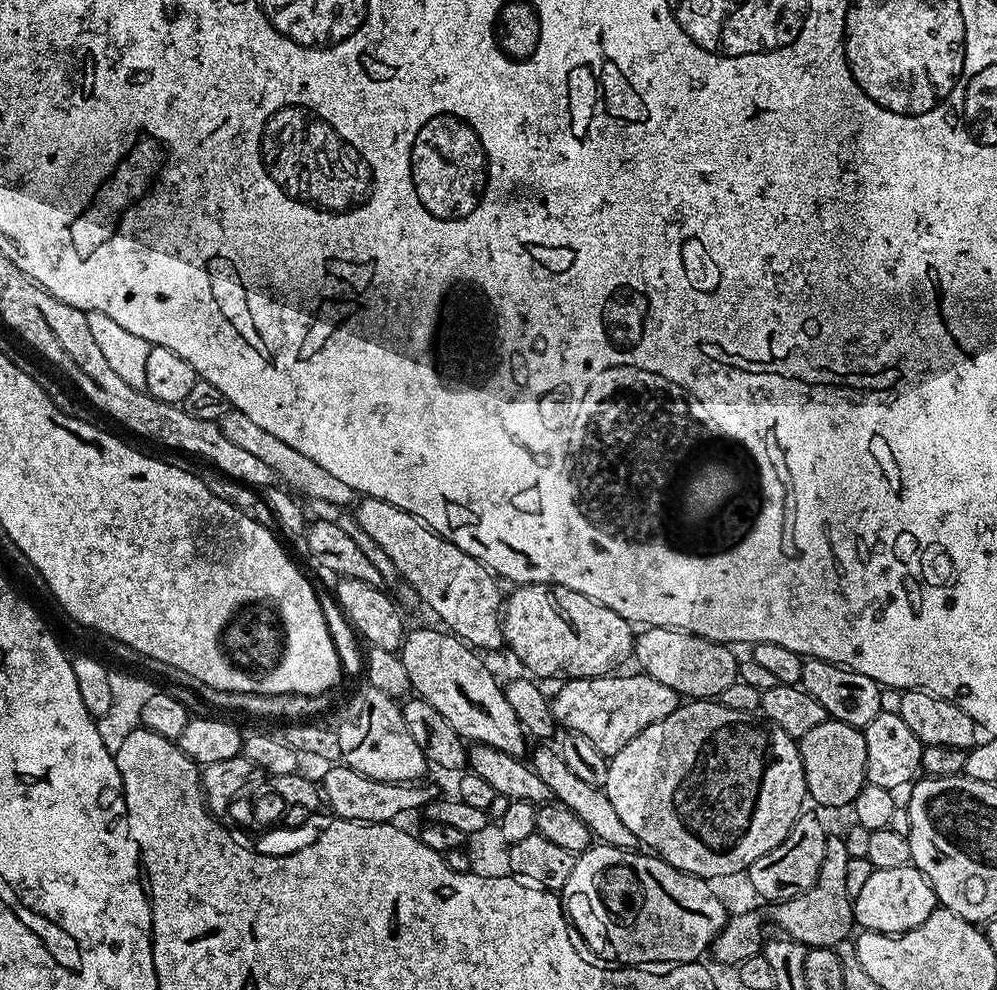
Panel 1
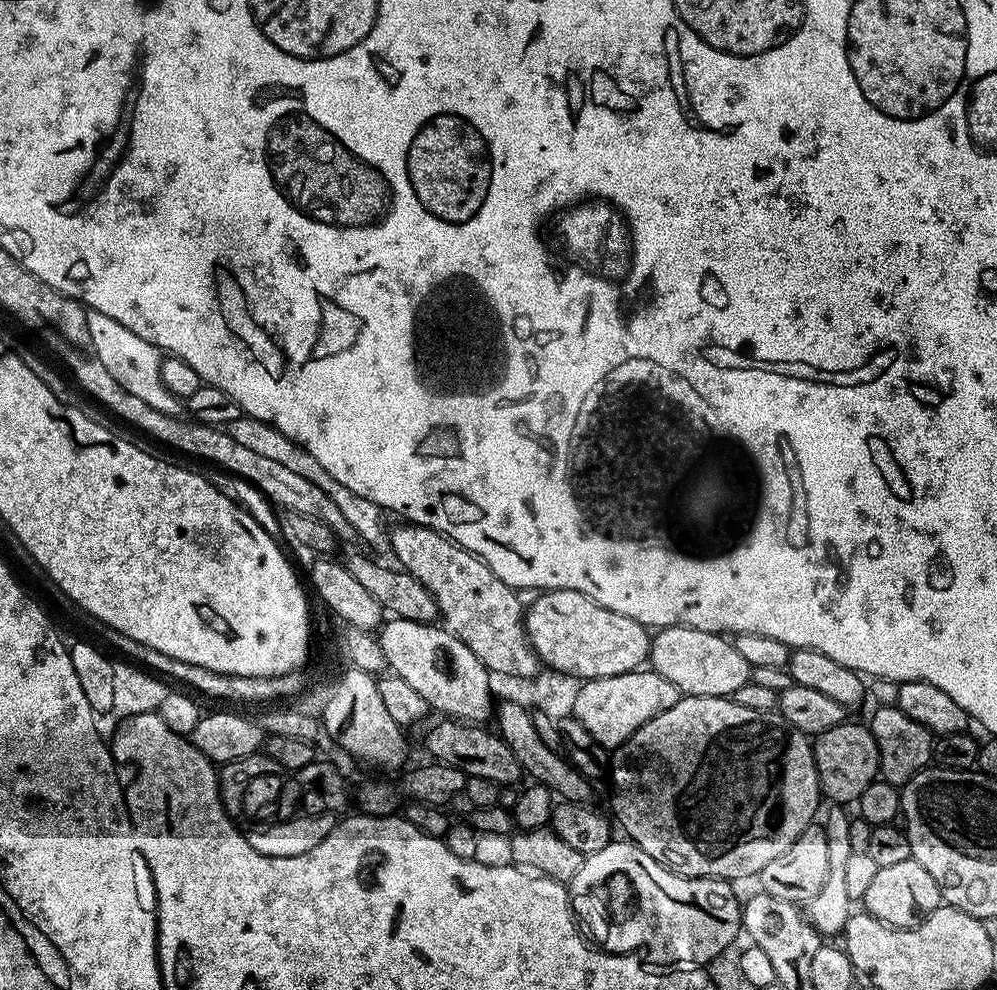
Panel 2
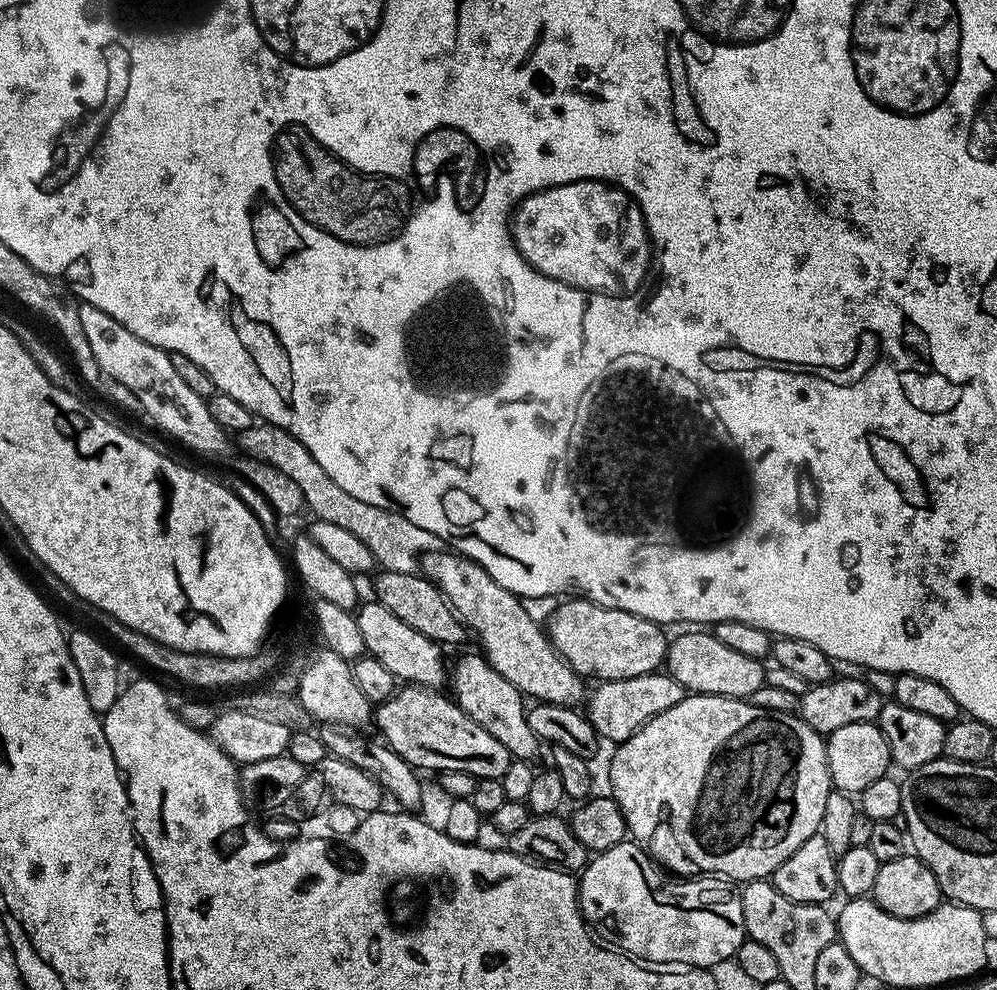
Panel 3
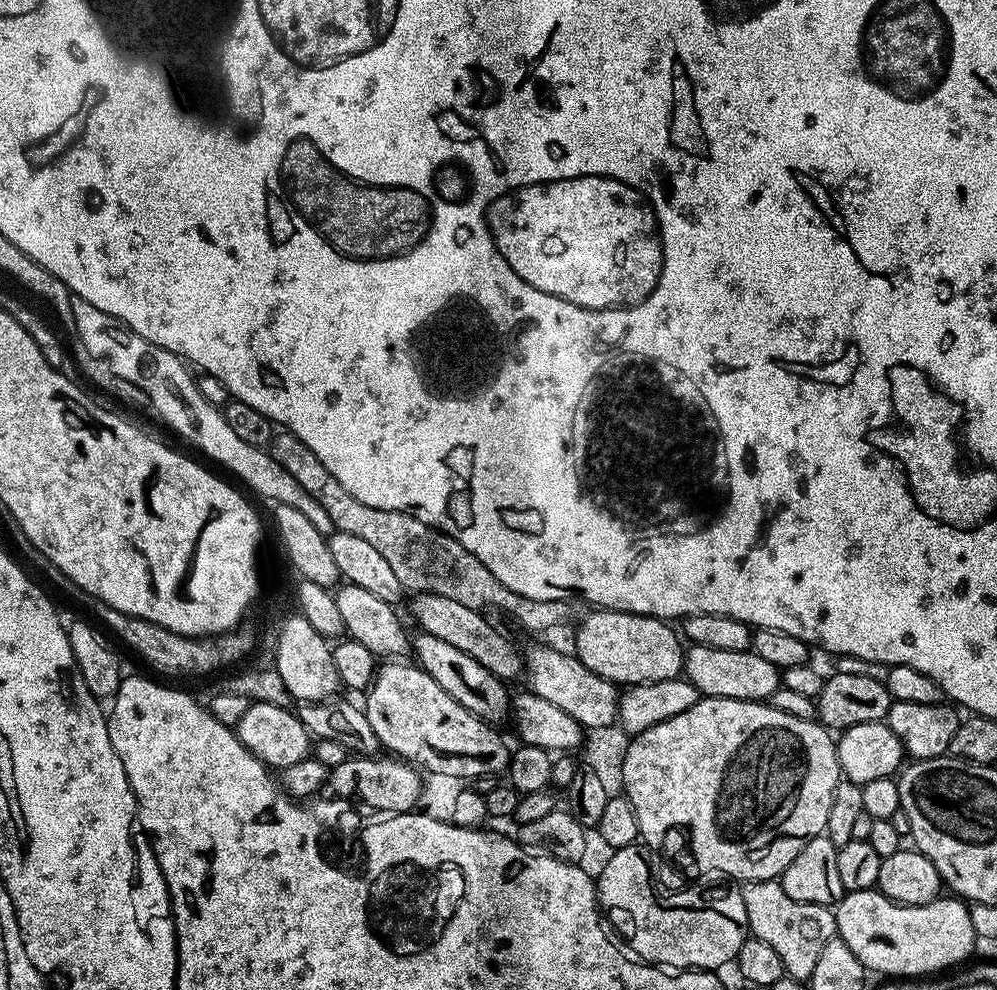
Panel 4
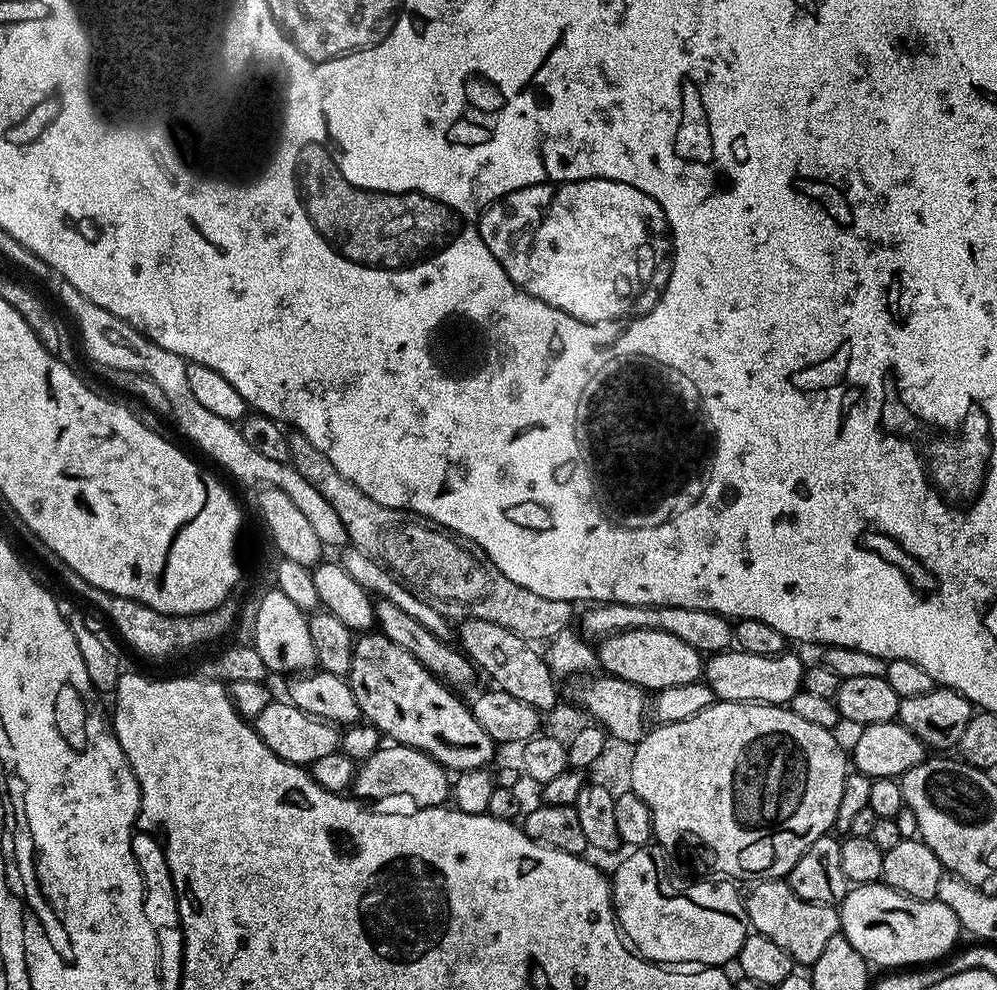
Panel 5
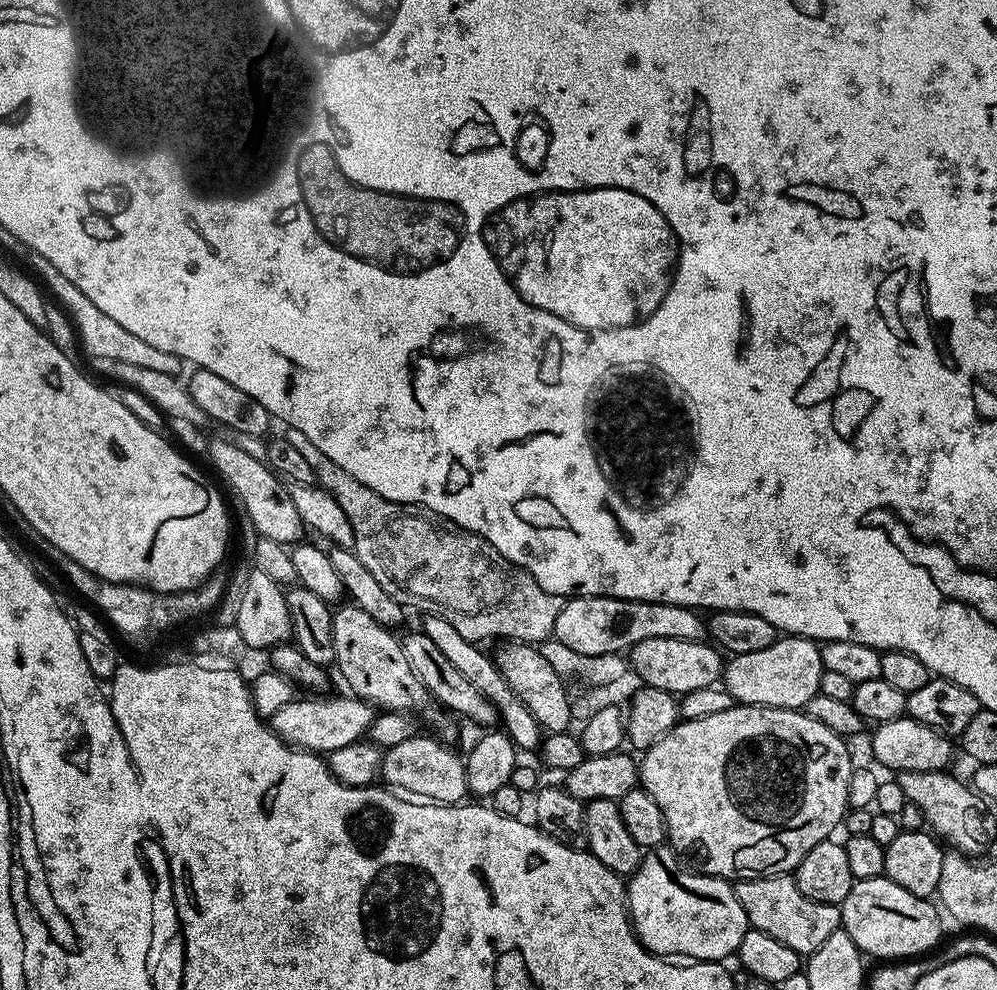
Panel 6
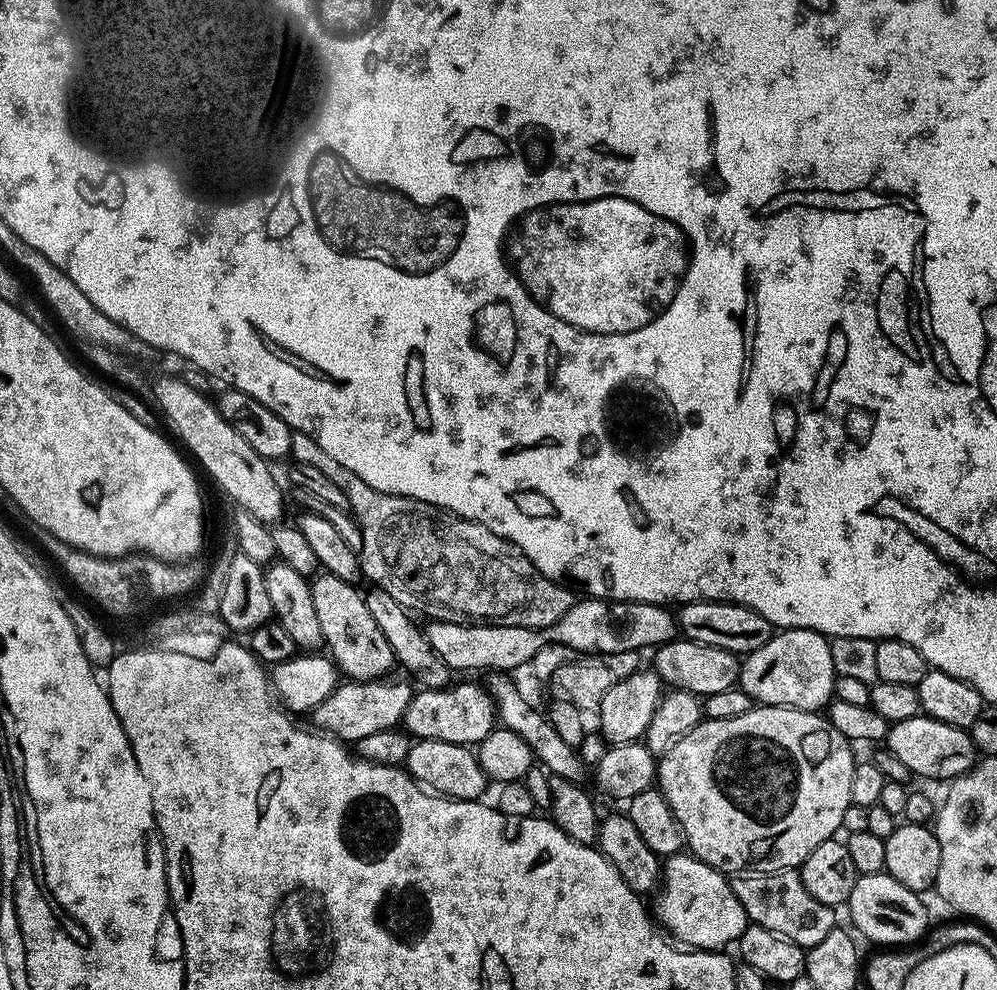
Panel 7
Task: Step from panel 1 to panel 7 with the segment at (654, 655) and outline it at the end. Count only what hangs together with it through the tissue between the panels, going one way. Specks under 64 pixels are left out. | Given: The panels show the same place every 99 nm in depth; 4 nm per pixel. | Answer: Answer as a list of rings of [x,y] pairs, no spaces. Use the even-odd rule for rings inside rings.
[[[785,628],[773,634],[766,646],[743,657],[738,686],[760,706],[820,712],[834,699],[836,678],[829,637],[805,628]]]

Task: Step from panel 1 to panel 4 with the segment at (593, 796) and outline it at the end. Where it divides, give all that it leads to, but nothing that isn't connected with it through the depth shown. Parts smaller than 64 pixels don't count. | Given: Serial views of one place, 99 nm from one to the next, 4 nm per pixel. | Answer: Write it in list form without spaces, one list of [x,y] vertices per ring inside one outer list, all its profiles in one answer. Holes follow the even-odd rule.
[[[417,631],[411,637],[410,652],[416,655],[415,663],[423,672],[430,674],[430,678],[434,678],[434,682],[438,682],[438,686],[442,686],[442,690],[454,698],[454,702],[470,710],[479,720],[497,722],[509,715],[510,692],[504,689],[507,688],[505,681],[486,670],[482,663],[476,662],[469,654],[462,654],[462,650],[450,646],[450,642],[442,642],[442,638],[434,638],[434,634],[422,631]]]

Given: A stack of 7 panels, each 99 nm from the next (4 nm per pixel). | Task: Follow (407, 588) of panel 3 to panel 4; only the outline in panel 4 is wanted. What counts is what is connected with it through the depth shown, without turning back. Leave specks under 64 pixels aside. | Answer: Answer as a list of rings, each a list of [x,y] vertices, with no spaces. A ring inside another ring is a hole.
[[[417,592],[411,597],[412,616],[416,619],[416,628],[426,634],[434,634],[434,638],[442,638],[442,642],[450,642],[462,654],[469,654],[476,662],[482,663],[486,670],[505,682],[521,677],[523,673],[523,655],[520,650],[487,620],[487,615],[462,606],[462,602],[454,602],[454,598],[442,598],[442,594],[426,594]]]

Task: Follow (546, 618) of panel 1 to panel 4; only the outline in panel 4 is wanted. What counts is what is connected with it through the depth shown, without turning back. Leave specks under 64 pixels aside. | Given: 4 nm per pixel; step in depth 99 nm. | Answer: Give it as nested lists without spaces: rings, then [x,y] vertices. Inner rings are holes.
[[[592,610],[592,613],[576,628],[576,648],[574,655],[602,678],[617,686],[631,686],[646,682],[662,682],[677,679],[684,670],[685,645],[680,645],[681,637],[659,616],[639,616],[636,612],[623,610]]]

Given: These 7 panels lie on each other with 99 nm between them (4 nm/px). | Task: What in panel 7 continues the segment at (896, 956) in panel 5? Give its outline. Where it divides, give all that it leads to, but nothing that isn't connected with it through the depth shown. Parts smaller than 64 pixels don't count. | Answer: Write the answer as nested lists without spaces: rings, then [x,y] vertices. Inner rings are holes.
[[[887,871],[869,876],[857,875],[854,890],[850,890],[850,898],[846,905],[848,916],[852,919],[851,927],[861,937],[864,935],[866,939],[880,944],[876,946],[914,944],[930,927],[928,912],[916,896],[919,895],[913,889],[902,886],[902,882],[889,876]]]

